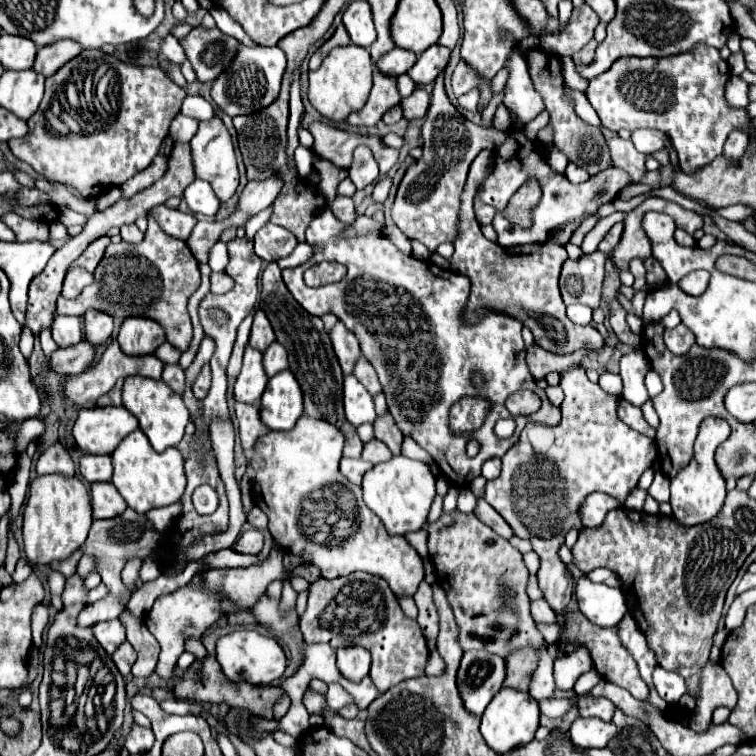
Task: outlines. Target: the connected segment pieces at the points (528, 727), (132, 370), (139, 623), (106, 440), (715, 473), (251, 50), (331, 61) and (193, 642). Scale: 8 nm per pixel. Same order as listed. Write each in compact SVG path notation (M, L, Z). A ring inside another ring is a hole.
M503 687L499 695L491 699L491 703L487 705L487 711L481 715L481 735L485 737L487 745L501 755L529 743L535 737L537 727L539 727L539 703L531 699L529 693L513 691L507 687Z
M113 341L101 355L99 363L87 369L83 375L65 377L65 395L79 405L95 405L95 401L113 389L119 377L137 375L139 357L125 355L119 343Z
M127 607L121 611L119 619L127 629L127 641L137 651L137 661L133 665L133 675L135 677L147 677L149 673L155 671L155 665L157 665L157 659L159 659L159 643L149 633L143 619L135 617Z
M125 407L81 409L73 425L73 437L83 453L111 455L117 443L135 431L137 425L137 419Z
M707 417L701 427L699 435L695 441L695 455L687 467L683 467L673 479L671 479L671 507L673 507L673 517L683 523L683 525L699 525L703 521L713 519L719 509L723 507L727 489L725 489L725 479L713 459L715 449L729 437L729 425L727 421L719 417Z
M241 45L235 63L215 79L211 97L217 107L229 117L235 115L251 115L255 109L269 107L281 91L281 81L285 75L287 59L279 47L245 47Z
M357 45L333 49L317 71L309 73L309 101L311 105L331 121L345 121L351 111L361 109L367 103L371 91L371 57L369 51Z
M189 637L189 639L185 639L185 651L193 653L193 655L199 659L203 659L207 655L207 651L205 647L203 647L201 639L195 639L195 637Z

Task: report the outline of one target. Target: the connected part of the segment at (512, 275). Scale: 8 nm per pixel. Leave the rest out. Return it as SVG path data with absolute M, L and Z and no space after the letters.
M483 149L469 167L467 185L461 195L461 211L457 223L457 237L453 241L455 253L451 257L451 269L463 273L471 279L471 295L463 313L463 321L479 323L487 313L503 313L513 319L519 319L525 327L531 329L535 343L551 353L573 353L581 347L603 347L601 333L591 325L575 325L567 313L565 303L559 293L559 273L561 265L567 261L567 251L557 243L543 245L523 245L513 249L503 249L495 241L483 237L479 223L471 211L473 197L477 193L483 175L491 171L491 149Z

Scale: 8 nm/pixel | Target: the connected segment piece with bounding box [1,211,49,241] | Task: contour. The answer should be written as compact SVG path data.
M13 211L5 213L1 219L9 229L15 231L17 241L49 241L49 225L47 223L27 221L27 219L15 215Z

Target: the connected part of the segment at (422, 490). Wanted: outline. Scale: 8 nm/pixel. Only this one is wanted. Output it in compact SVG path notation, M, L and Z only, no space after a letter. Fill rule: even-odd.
M393 457L385 463L375 465L363 477L363 501L383 521L389 535L405 535L425 525L431 503L435 499L435 477L429 467L409 457Z

